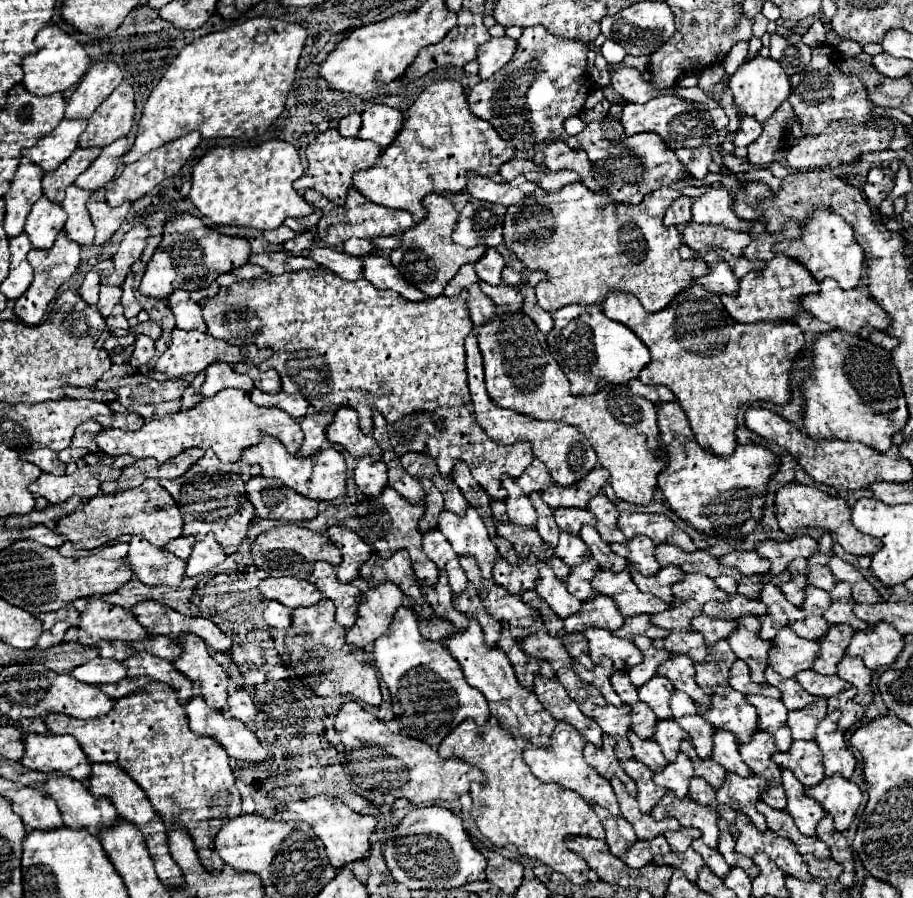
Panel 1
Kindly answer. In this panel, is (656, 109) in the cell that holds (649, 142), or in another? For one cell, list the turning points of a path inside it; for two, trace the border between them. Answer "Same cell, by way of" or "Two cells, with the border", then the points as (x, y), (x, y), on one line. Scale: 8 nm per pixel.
Two cells, with the border (624, 128), (624, 132), (628, 136), (635, 136), (642, 132), (655, 132), (661, 136), (661, 139), (664, 139), (664, 142), (671, 149), (676, 151)

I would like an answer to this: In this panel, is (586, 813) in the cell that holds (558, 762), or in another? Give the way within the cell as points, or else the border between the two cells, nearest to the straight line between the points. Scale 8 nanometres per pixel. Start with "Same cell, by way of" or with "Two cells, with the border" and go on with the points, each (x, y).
Two cells, with the border (534, 775), (537, 776), (537, 779), (542, 780), (542, 782), (558, 784), (560, 788), (573, 790), (588, 804), (593, 805)

